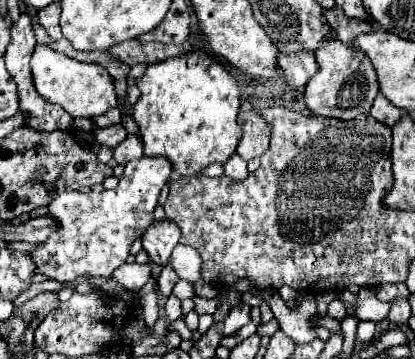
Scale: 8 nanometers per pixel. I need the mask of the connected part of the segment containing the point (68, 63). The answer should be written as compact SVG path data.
M37 44L31 58L31 72L39 96L43 96L51 104L61 106L73 118L99 116L117 104L113 78L99 64L83 64L51 50L45 44Z

